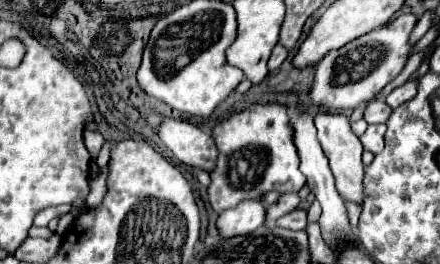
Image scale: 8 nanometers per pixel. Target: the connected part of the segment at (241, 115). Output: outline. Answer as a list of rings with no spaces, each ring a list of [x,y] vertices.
[[[253,103],[243,111],[231,113],[227,119],[213,127],[213,139],[219,149],[217,165],[211,171],[211,185],[207,189],[213,211],[221,213],[225,209],[237,207],[245,199],[261,199],[269,191],[297,193],[305,185],[305,175],[299,171],[297,149],[293,147],[293,133],[289,131],[287,107],[283,107],[281,103]]]

